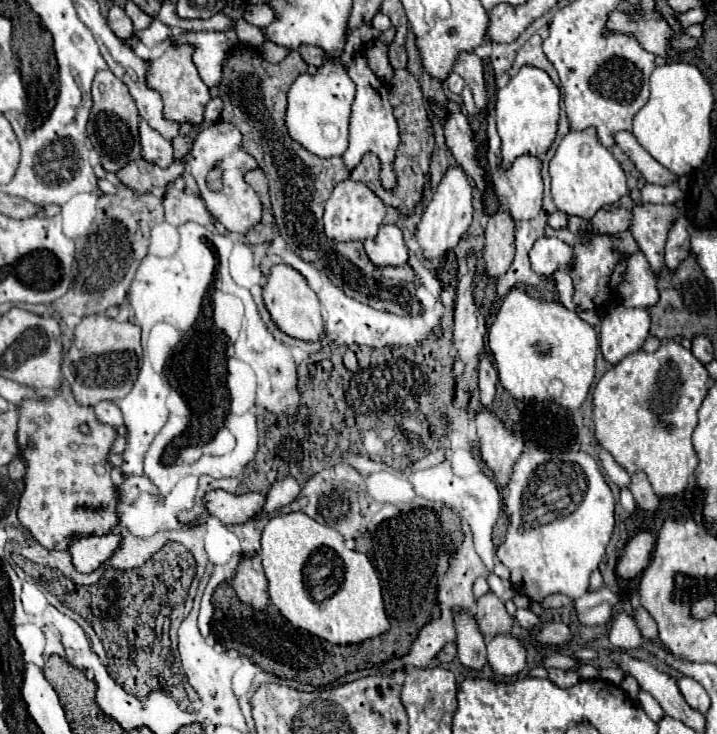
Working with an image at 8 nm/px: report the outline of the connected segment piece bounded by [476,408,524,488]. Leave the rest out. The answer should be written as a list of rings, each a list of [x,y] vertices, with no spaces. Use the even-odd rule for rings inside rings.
[[[480,408],[476,412],[476,428],[480,438],[482,460],[494,470],[494,476],[502,488],[510,480],[510,468],[522,454],[524,442],[520,436],[510,432],[492,410]]]

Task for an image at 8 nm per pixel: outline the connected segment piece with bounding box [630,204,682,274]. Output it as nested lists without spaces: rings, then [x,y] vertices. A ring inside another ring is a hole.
[[[640,204],[632,208],[630,232],[638,242],[640,250],[646,254],[652,272],[664,264],[664,246],[672,222],[682,214],[676,206],[658,206],[658,204]]]

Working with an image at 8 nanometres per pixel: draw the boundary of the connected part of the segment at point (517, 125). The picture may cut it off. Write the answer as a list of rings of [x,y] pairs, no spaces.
[[[522,66],[520,72],[512,76],[512,80],[496,94],[498,134],[502,138],[502,164],[508,168],[522,154],[544,158],[558,132],[558,112],[560,90],[552,82],[552,78],[542,68]]]

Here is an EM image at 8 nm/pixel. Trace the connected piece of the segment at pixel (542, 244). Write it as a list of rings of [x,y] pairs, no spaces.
[[[538,238],[534,248],[530,250],[530,264],[536,274],[552,276],[556,270],[568,272],[574,262],[574,246],[558,240],[558,238]]]

